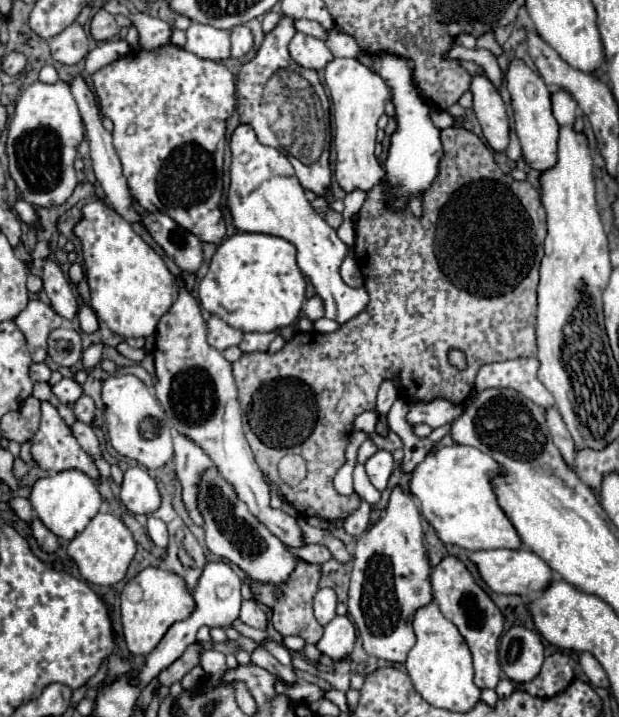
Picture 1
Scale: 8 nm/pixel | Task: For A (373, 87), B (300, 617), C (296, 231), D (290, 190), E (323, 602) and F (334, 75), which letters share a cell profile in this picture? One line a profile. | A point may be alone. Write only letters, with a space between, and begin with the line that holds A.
A F
B
C D
E

